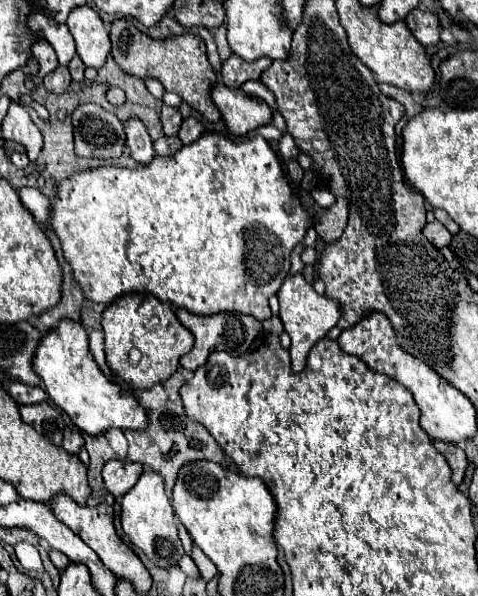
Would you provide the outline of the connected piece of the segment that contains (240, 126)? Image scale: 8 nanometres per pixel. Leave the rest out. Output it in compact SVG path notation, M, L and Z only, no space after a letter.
M218 83L212 89L212 101L222 111L222 119L234 135L244 137L272 121L272 109L262 99L252 97L242 89L230 89Z

